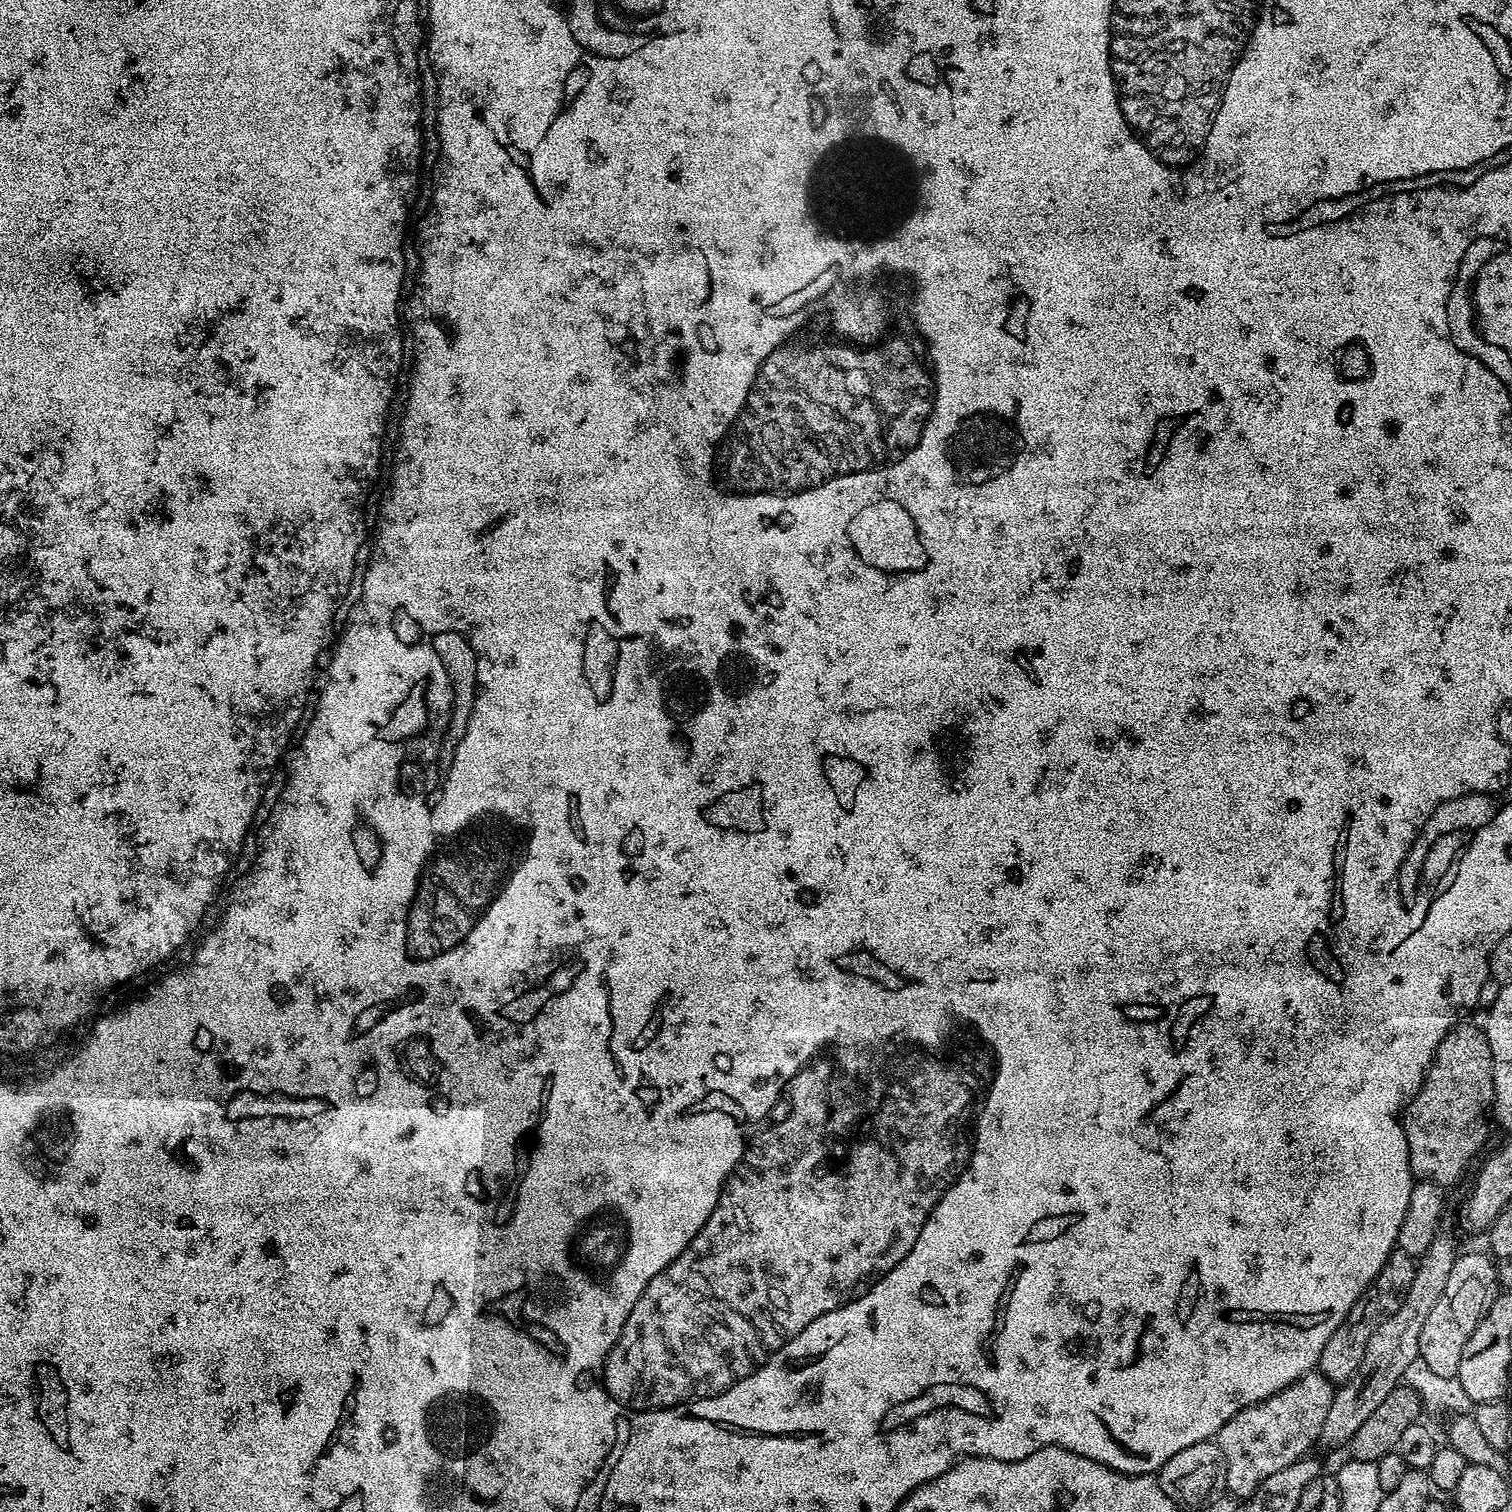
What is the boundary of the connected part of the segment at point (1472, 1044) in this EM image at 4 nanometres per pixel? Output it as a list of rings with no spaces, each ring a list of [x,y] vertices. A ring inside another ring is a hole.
[[[1463,1024],[1453,1028],[1446,1034],[1446,1038],[1442,1038],[1422,1086],[1416,1091],[1416,1096],[1402,1116],[1410,1170],[1417,1181],[1429,1180],[1441,1186],[1449,1186],[1471,1166],[1472,1159],[1483,1150],[1484,1143],[1488,1140],[1489,1112],[1496,1099],[1490,1042],[1477,1025],[1475,1028],[1472,1024]]]

